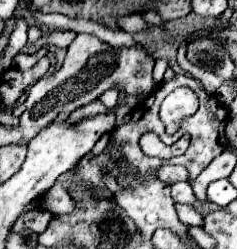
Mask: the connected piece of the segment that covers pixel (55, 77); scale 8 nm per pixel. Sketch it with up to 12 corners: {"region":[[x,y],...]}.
{"region":[[77,34],[29,88],[17,144],[111,86],[149,96],[143,50]]}

